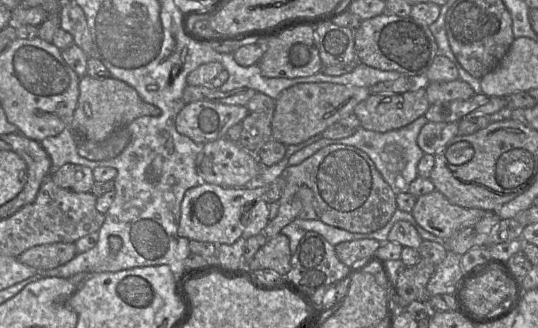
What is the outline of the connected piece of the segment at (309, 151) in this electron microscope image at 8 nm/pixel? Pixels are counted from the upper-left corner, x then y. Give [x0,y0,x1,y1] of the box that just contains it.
[288,116,428,195]

